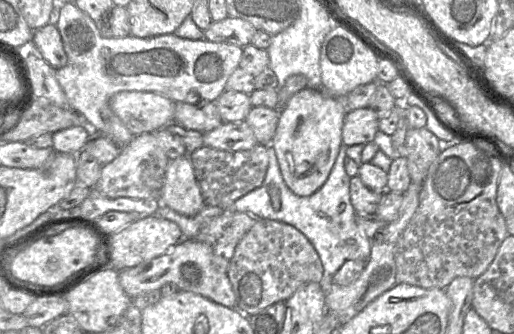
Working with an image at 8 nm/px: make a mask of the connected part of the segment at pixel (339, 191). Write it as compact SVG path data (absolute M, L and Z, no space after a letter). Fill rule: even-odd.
M342 143L337 155L338 161L333 167L330 179L326 180L324 185L313 193L313 197L302 199L296 198L283 186L284 184L279 176L280 170L277 169L279 163L275 150L270 145L270 149L267 149L268 168L262 185L240 197L228 209L245 212L254 218L275 220L295 227L306 236L315 248L326 278L332 278L348 260L367 261L370 257L372 242L361 232L355 221L357 214L350 199L350 177L344 168L347 147ZM270 186L277 187L280 191L279 209L275 209L272 205L268 193Z

